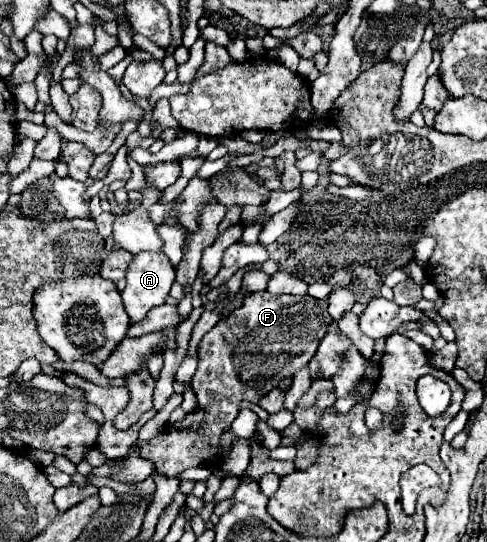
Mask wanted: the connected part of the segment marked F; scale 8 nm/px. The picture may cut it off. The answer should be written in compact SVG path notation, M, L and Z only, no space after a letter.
M268 290L252 292L248 300L244 300L244 308L232 312L228 320L220 320L198 344L198 370L192 378L192 388L198 392L198 410L184 416L182 422L176 422L176 428L166 428L166 434L158 440L140 446L140 456L152 458L150 454L170 454L170 470L172 478L192 466L208 466L214 462L214 454L222 454L220 436L230 428L232 420L238 416L238 404L242 400L258 402L258 398L280 384L282 378L296 374L302 366L310 362L320 340L326 336L332 318L328 314L328 304L324 300L316 300L312 296L276 296Z

